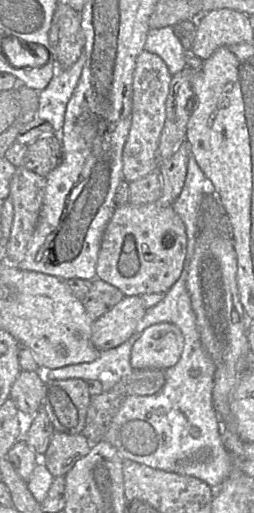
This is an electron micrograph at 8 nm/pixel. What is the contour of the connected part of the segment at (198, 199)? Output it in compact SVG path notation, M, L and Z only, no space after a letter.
M189 154L185 182L172 207L185 224L187 234L187 260L193 254L199 233L200 204L211 190L211 182L199 167L195 157Z

